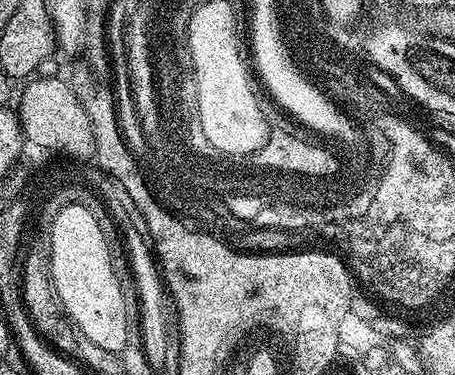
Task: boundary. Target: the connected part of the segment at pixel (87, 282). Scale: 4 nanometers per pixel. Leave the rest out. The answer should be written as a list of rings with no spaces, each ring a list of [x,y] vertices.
[[[87,203],[68,204],[57,215],[53,215],[51,238],[56,241],[56,254],[51,258],[52,266],[52,285],[56,287],[56,299],[60,301],[60,307],[65,314],[76,323],[76,328],[94,346],[102,346],[102,350],[110,350],[120,354],[126,346],[130,331],[128,331],[128,311],[130,305],[125,300],[120,300],[125,285],[120,284],[118,269],[114,263],[113,249],[102,238],[101,227],[96,225],[96,219],[90,219],[90,210]]]

